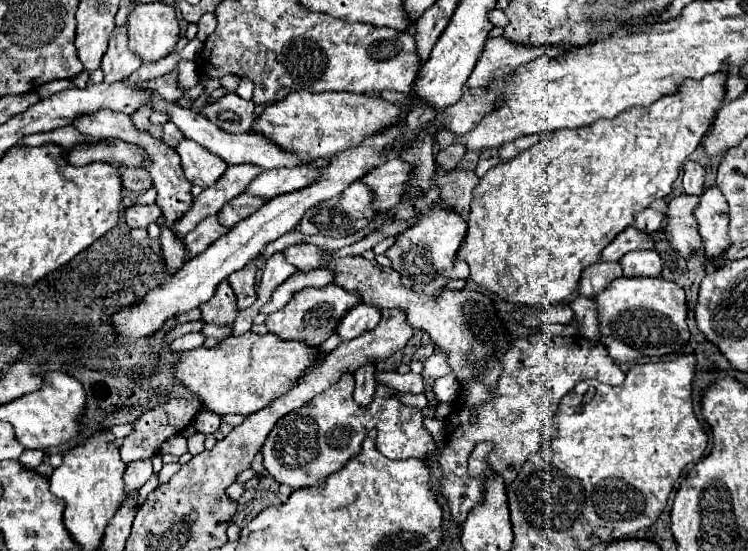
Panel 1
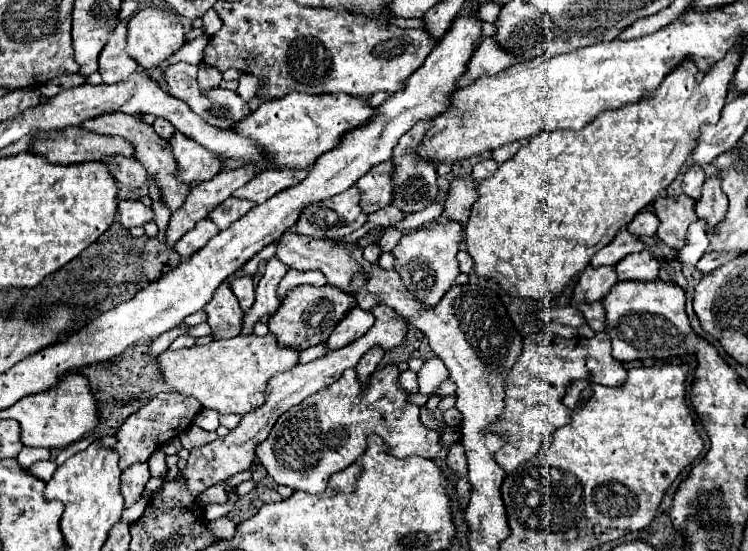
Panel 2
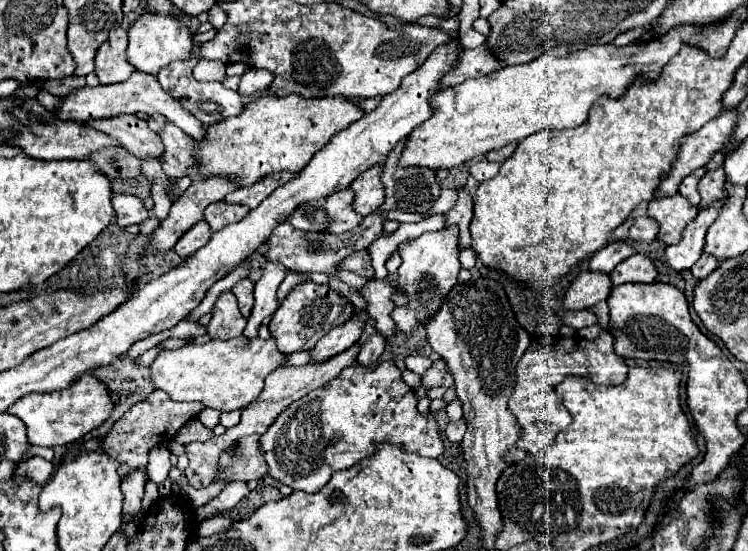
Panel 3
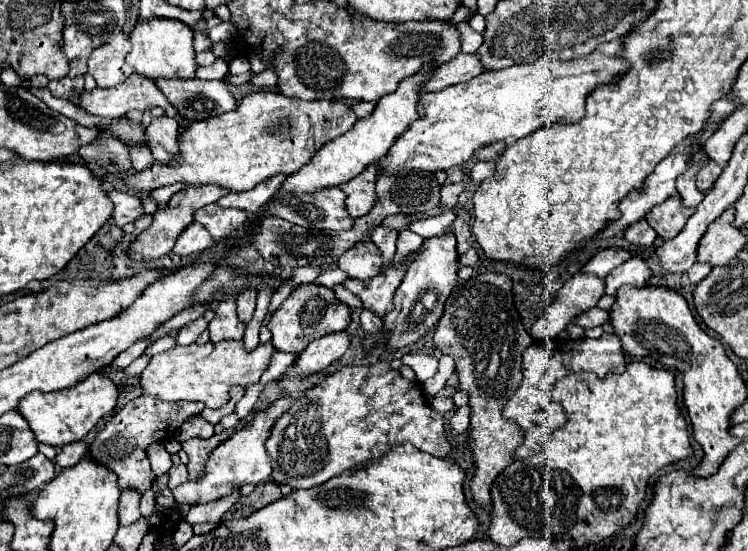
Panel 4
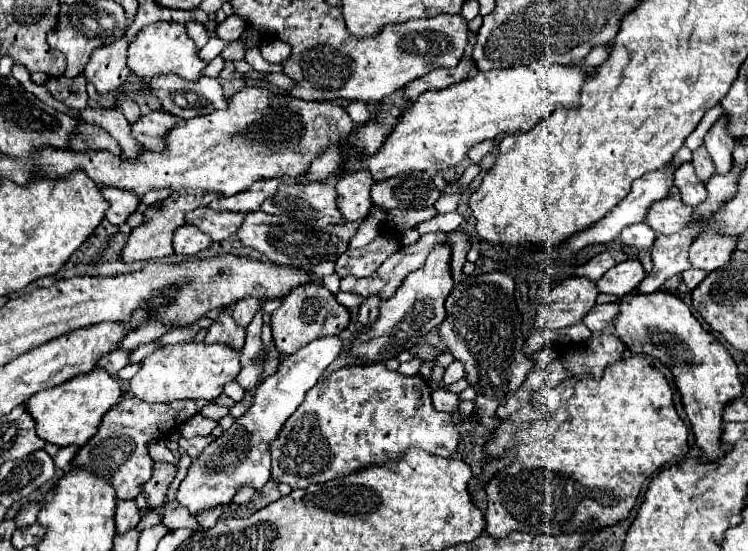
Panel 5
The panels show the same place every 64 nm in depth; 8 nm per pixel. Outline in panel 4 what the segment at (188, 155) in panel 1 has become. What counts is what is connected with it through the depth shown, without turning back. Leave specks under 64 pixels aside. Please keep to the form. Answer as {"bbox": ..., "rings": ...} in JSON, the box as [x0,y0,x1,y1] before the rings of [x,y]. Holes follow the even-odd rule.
{"bbox":[144,116,180,162],"rings":[[[170,116],[152,118],[150,126],[144,128],[146,146],[152,150],[152,156],[156,160],[164,160],[164,162],[172,160],[172,156],[178,154],[178,146],[176,146],[178,134],[180,134],[180,124]]]}

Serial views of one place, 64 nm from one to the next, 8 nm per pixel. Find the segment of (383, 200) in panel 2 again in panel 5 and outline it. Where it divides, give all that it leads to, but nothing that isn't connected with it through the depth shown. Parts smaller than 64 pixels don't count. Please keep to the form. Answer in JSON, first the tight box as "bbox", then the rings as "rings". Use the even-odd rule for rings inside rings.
{"bbox":[336,170,374,222],"rings":[[[358,170],[354,174],[342,176],[336,182],[336,190],[338,190],[336,204],[338,204],[344,220],[362,222],[368,216],[368,210],[372,206],[372,202],[370,202],[372,184],[374,184],[374,180],[368,170]]]}

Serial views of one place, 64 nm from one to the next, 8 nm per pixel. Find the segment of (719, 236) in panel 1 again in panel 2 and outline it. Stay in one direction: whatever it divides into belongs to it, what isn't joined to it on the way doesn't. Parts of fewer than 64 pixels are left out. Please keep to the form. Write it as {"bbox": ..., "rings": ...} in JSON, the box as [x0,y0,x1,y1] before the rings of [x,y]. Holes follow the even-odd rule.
{"bbox":[696,174,728,230],"rings":[[[716,174],[716,176],[706,178],[704,188],[702,188],[702,198],[696,204],[696,214],[700,218],[708,220],[708,230],[712,226],[716,226],[724,218],[726,208],[728,208],[728,200],[724,196],[724,190],[722,190],[722,184],[720,184],[720,176]]]}

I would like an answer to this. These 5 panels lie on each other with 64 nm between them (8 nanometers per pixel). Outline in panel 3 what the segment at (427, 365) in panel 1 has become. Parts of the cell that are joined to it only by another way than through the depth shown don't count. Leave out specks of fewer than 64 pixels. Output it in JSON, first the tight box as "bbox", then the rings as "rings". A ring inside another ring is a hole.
{"bbox":[422,360,446,388],"rings":[[[442,360],[434,362],[434,366],[422,376],[422,386],[424,388],[436,388],[440,384],[440,380],[444,378],[444,368],[446,368],[446,364]]]}

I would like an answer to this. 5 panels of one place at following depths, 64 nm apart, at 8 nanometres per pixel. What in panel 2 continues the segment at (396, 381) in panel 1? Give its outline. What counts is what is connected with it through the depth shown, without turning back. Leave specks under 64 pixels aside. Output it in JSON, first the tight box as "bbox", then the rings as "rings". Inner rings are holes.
{"bbox":[400,370,418,394],"rings":[[[406,370],[400,374],[400,386],[410,392],[410,394],[416,394],[418,392],[418,376],[412,372],[412,370]]]}

